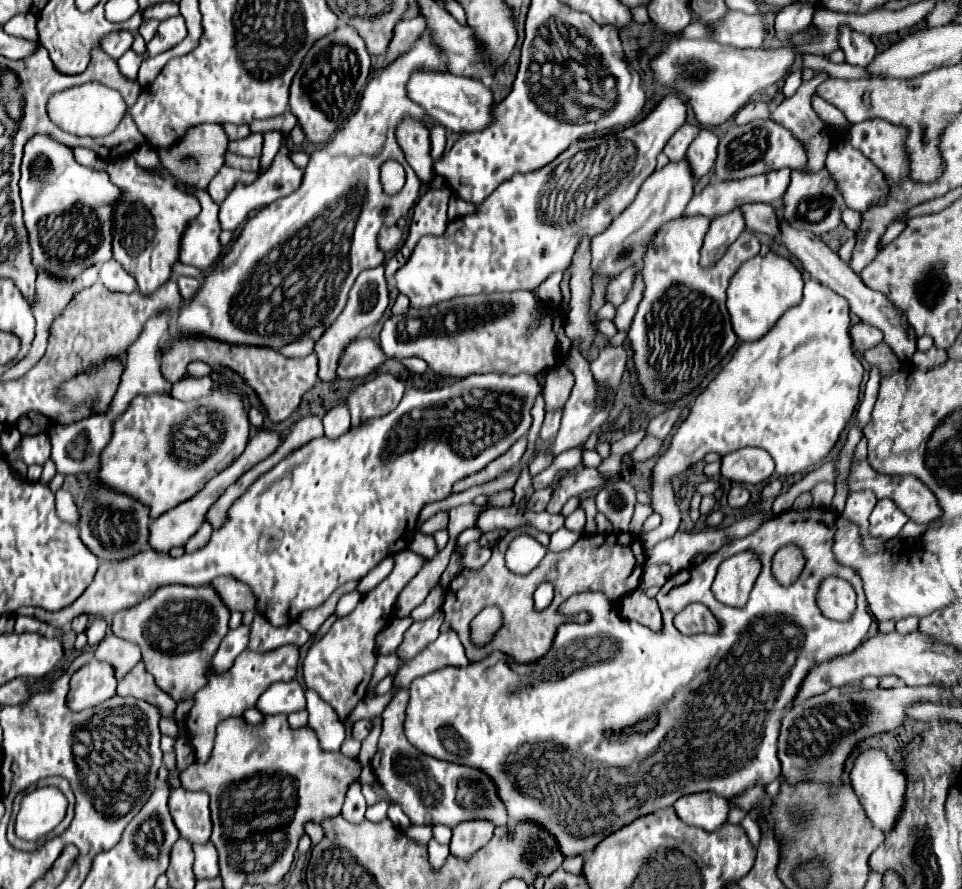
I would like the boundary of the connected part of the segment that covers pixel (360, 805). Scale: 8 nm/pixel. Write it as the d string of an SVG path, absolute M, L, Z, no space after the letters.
M359 782L351 784L347 796L345 796L345 804L343 804L343 818L351 824L359 824L365 818L365 810L367 810L367 802L361 794L361 786Z

